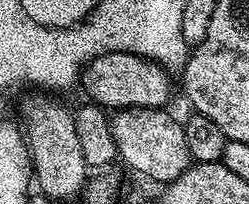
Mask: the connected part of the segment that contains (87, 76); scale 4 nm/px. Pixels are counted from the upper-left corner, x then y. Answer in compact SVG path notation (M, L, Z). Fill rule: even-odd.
M104 53L100 57L94 57L85 64L82 70L82 85L89 93L95 104L108 111L118 109L163 109L172 97L172 81L169 70L156 61L147 61L145 57L139 57L133 53Z

